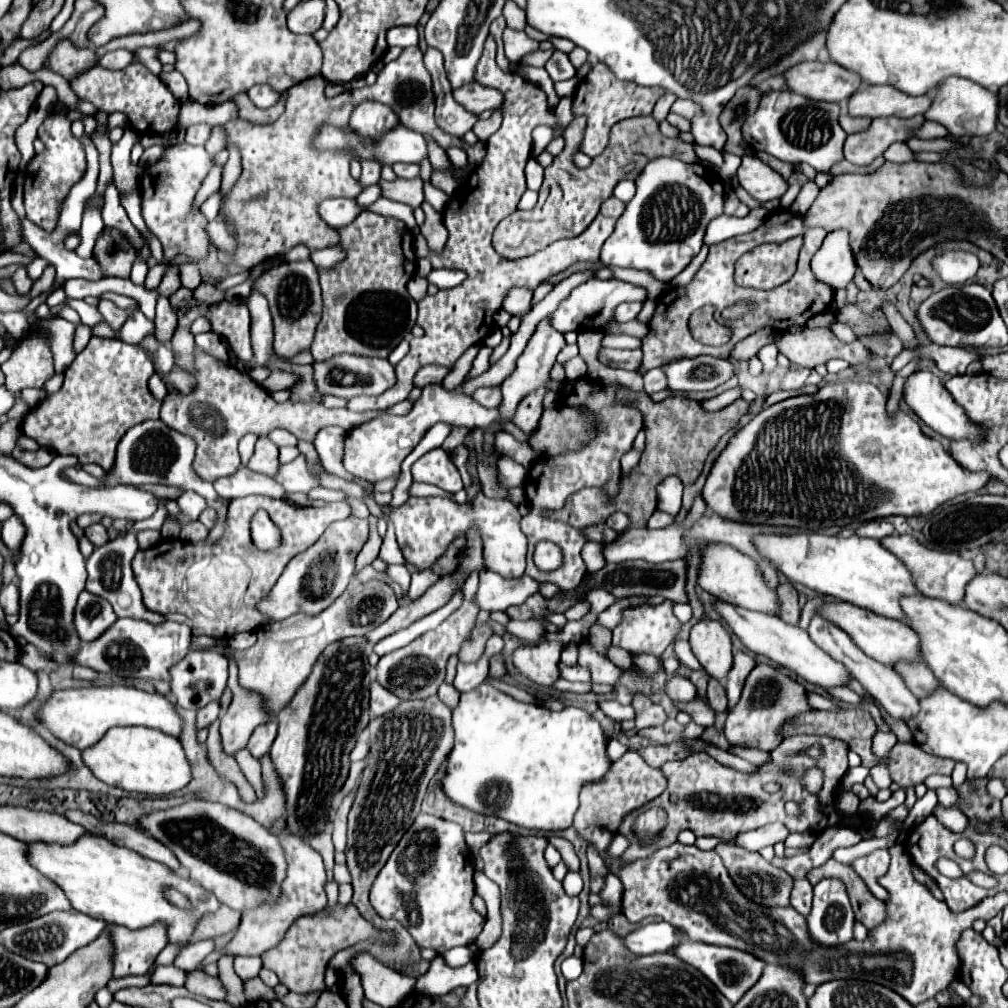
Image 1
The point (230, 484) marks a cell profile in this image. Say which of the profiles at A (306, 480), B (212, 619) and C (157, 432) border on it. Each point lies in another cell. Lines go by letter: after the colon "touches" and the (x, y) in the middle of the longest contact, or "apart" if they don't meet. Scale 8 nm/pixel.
A: touches (280, 484)
B: touches (258, 494)
C: touches (216, 491)

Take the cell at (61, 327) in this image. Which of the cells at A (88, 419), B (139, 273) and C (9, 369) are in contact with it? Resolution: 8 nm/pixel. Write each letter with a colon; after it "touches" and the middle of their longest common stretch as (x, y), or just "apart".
A: touches (71, 363)
B: apart
C: touches (49, 346)

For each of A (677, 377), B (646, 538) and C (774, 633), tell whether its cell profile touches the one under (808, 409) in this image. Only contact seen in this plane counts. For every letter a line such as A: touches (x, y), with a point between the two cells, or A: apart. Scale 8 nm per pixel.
A: apart
B: touches (704, 500)
C: apart

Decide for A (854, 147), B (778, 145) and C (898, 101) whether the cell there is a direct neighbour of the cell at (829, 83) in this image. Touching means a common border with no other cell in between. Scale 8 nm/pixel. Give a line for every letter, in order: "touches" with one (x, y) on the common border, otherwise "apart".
A: apart
B: touches (812, 99)
C: touches (853, 93)

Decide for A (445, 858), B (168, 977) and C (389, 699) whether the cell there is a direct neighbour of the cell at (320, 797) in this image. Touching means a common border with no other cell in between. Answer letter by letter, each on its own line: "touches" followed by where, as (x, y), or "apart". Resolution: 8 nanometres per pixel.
A: apart
B: apart
C: touches (369, 698)

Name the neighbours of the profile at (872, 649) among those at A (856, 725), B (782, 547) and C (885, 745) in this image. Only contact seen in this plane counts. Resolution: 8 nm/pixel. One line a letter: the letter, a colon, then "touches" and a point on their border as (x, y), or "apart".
A: apart
B: touches (867, 609)
C: apart

